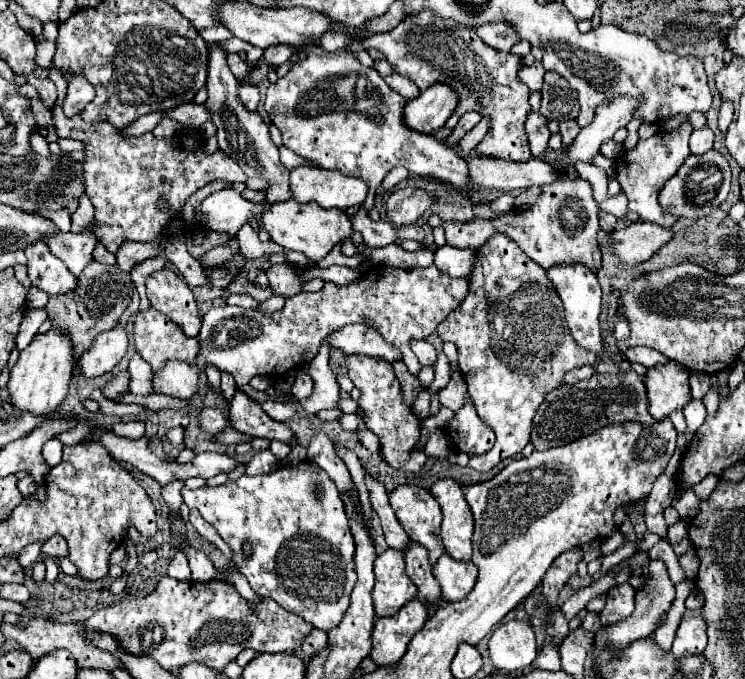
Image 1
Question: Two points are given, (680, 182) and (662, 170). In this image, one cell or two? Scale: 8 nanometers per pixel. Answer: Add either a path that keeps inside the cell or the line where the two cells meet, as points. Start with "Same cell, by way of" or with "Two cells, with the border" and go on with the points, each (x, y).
Two cells, with the border (678, 218), (667, 213), (661, 207), (658, 198), (665, 183), (677, 173), (690, 154)

